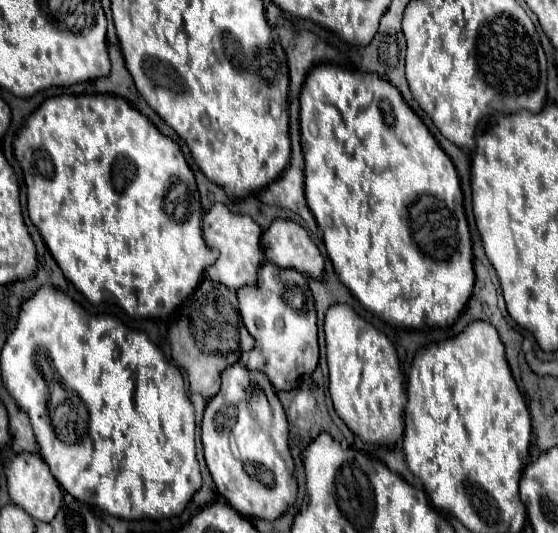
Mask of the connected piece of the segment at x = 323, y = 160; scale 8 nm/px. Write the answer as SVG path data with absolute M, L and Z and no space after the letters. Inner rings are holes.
M317 64L301 90L299 96L299 124L301 124L301 148L305 156L305 194L307 194L307 206L311 208L319 228L323 230L323 242L327 248L327 254L333 262L335 274L339 280L349 288L349 292L371 312L375 312L381 320L385 320L391 326L397 328L443 328L451 326L461 310L467 306L467 300L473 290L475 272L473 272L473 254L471 254L471 236L469 226L465 220L465 208L463 208L463 192L459 184L457 170L451 162L451 158L441 150L439 142L433 138L433 134L427 130L423 120L409 108L409 104L403 100L401 92L385 78L377 74L361 72L359 70L347 70L343 66L335 64Z

